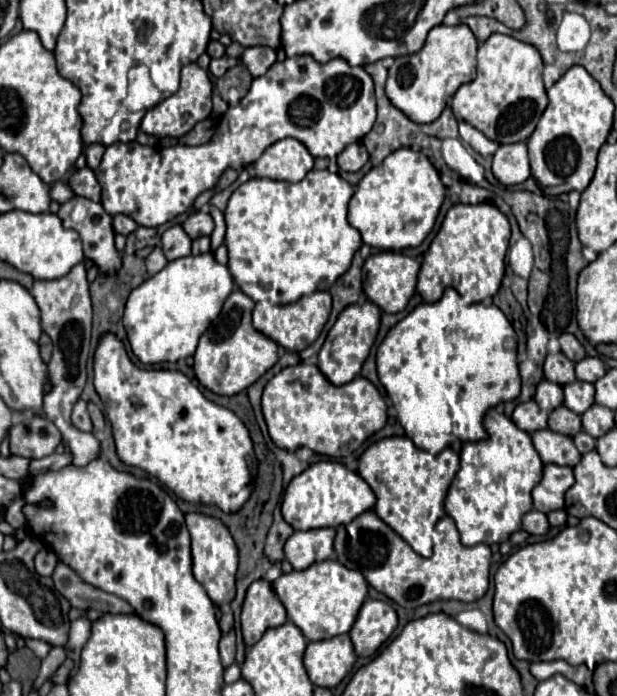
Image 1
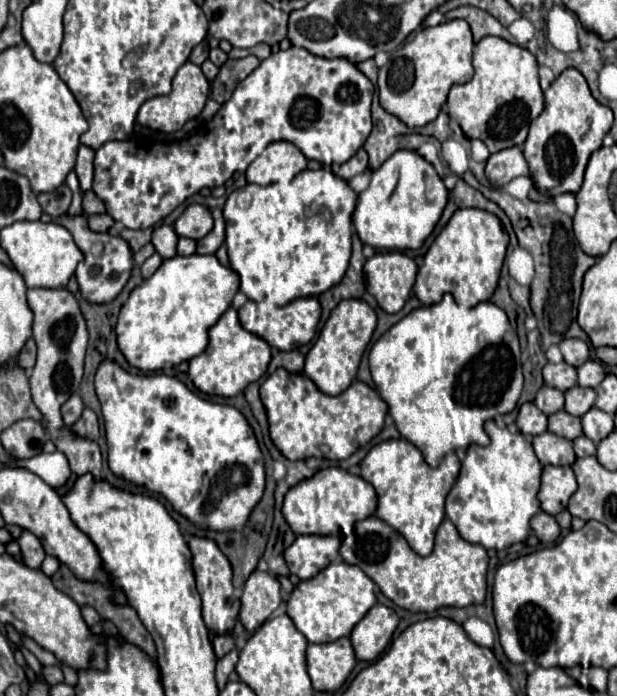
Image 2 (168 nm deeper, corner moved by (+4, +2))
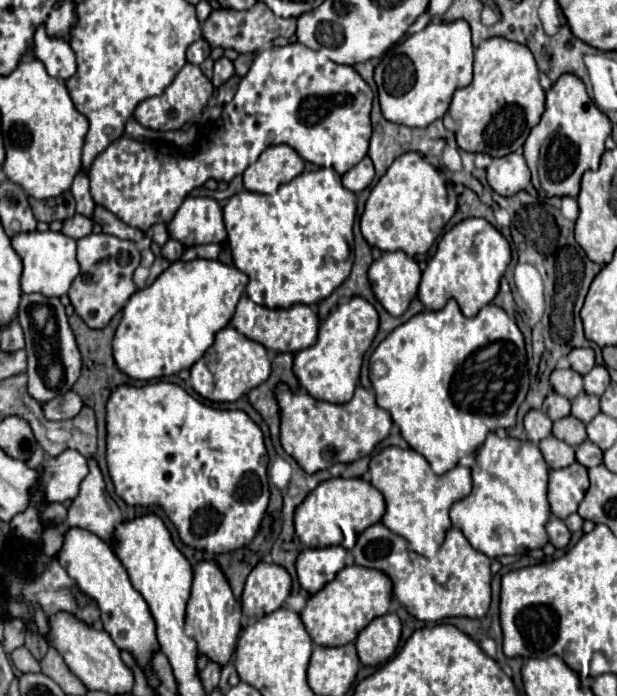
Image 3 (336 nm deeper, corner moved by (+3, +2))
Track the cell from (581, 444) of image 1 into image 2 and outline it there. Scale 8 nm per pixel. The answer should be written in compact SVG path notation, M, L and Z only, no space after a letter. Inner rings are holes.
M579 436L577 440L573 440L573 446L575 446L575 454L579 456L579 458L583 458L583 456L595 456L595 444L587 438L587 436Z

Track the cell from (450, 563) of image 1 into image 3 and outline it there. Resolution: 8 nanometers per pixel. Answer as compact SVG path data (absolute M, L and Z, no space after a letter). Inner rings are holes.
M378 522L358 534L350 554L358 566L384 572L392 580L394 598L422 622L438 622L452 616L482 618L488 612L490 558L474 550L458 528L450 528L438 554L434 558L426 558L410 550L402 536L390 532L382 522Z

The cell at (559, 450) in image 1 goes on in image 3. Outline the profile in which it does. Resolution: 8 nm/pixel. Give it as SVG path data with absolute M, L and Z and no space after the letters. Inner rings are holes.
M548 436L546 440L542 440L540 450L542 450L542 456L550 468L566 468L576 460L574 448L554 436Z

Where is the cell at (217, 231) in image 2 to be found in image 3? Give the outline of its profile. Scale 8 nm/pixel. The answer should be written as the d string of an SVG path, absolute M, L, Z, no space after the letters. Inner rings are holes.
M202 244L202 246L190 246L182 260L194 260L194 258L208 258L208 260L216 260L220 254L220 244Z

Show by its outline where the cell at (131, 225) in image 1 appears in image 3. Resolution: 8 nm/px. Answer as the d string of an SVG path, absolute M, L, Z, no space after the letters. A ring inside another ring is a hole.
M74 214L72 218L68 218L64 222L64 228L62 232L70 238L84 238L88 234L92 234L92 228L94 228L94 222L88 218L88 216L82 216L82 214Z

